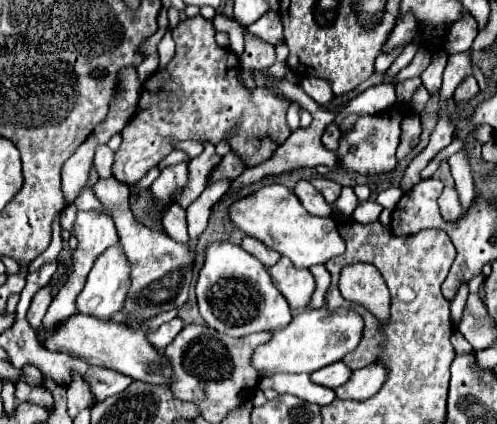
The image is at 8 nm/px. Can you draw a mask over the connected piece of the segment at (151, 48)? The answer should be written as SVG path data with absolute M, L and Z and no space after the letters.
M159 28L142 46L140 52L144 54L143 62L136 67L138 73L138 80L144 84L145 81L156 71L159 63L159 54L157 45L167 32L167 28Z

